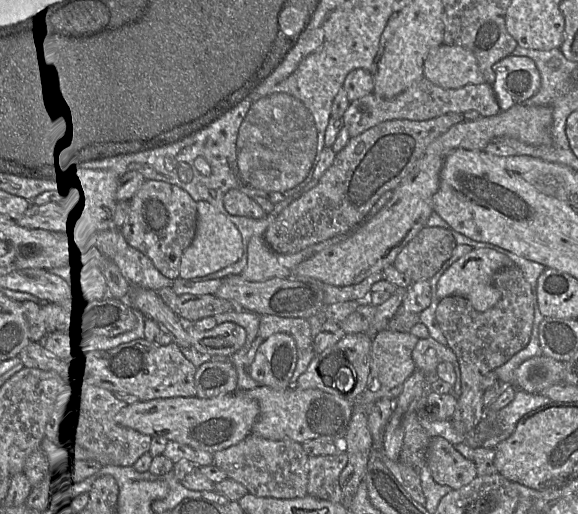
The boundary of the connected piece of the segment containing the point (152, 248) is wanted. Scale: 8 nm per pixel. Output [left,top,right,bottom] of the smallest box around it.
[121,180,197,278]

